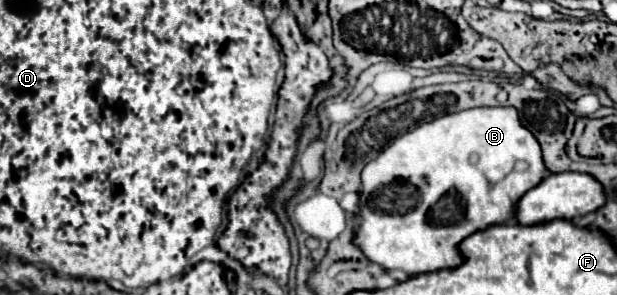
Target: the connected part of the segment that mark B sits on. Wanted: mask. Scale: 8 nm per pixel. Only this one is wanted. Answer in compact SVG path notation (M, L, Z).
M475 107L475 109L465 109L459 113L451 113L451 115L443 115L439 119L433 119L429 123L419 125L417 129L409 131L407 135L399 137L391 147L387 147L377 159L373 159L373 163L365 165L363 173L361 173L361 181L363 181L363 191L361 191L361 225L357 229L355 235L355 245L361 247L361 251L367 255L369 261L385 267L387 271L391 269L401 269L407 275L423 275L423 273L431 273L431 271L441 271L441 269L455 269L463 263L463 255L461 255L461 241L467 239L469 235L483 231L491 225L503 225L511 219L515 219L515 209L519 199L533 187L537 187L547 175L547 167L543 161L543 153L541 153L541 145L535 139L535 135L523 127L521 119L519 119L519 111L515 107Z

